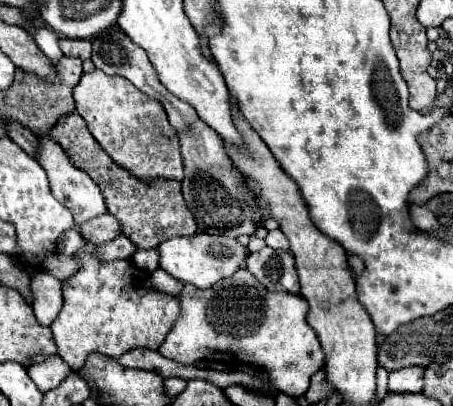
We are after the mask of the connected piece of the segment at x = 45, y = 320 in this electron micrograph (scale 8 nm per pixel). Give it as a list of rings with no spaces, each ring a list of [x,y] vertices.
[[[40,271],[32,277],[30,289],[34,297],[34,315],[41,325],[48,327],[63,305],[62,281],[46,271]]]

